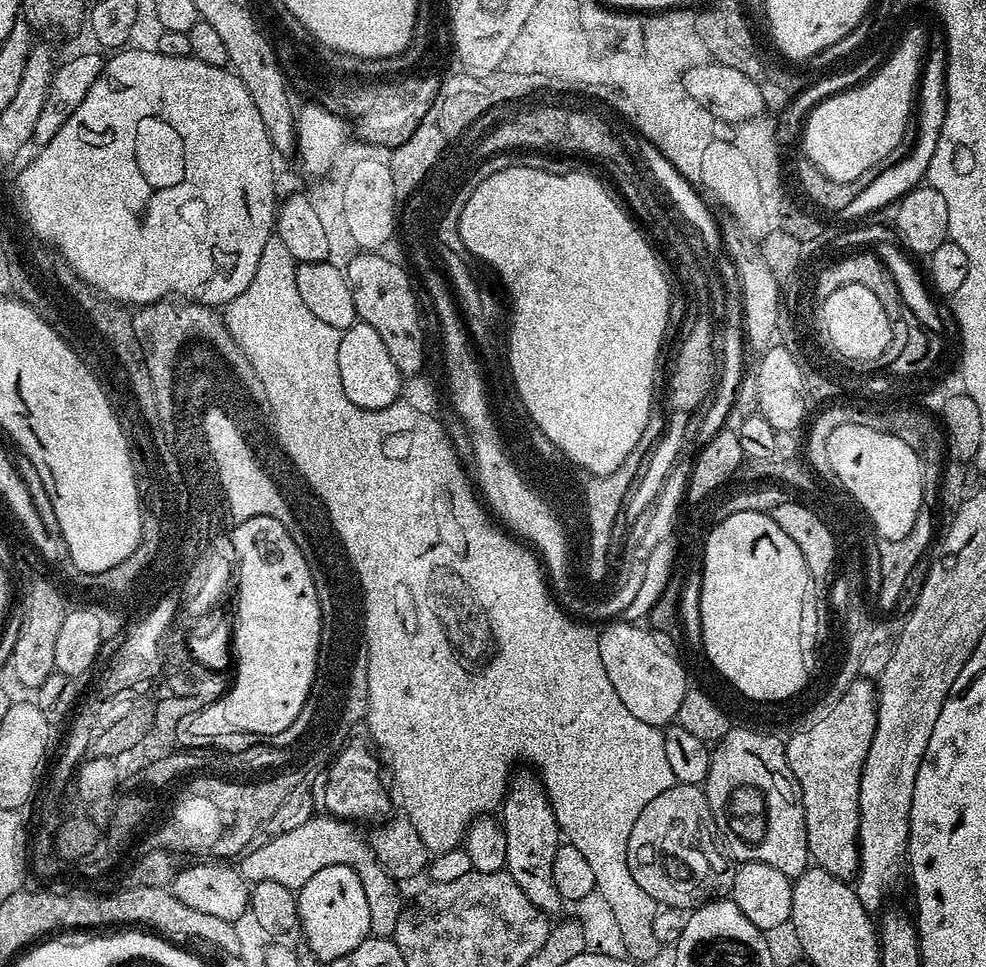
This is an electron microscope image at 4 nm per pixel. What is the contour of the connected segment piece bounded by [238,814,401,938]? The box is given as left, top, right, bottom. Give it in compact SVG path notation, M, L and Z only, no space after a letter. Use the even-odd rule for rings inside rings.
M313 814L308 821L303 822L302 826L295 827L294 830L286 830L285 833L278 832L269 835L268 841L264 846L260 846L258 850L254 850L253 853L242 857L239 861L241 864L238 864L238 871L245 881L252 884L265 880L266 882L278 882L282 886L296 890L299 889L303 881L314 878L314 874L318 874L318 870L322 870L326 866L350 866L356 871L358 878L362 878L362 886L366 890L366 902L370 902L371 935L385 938L395 937L401 909L399 907L392 908L392 896L390 893L380 892L380 876L382 877L380 863L376 860L373 845L369 842L367 844L364 841L363 834L356 828L359 827L355 823L338 820L335 816Z

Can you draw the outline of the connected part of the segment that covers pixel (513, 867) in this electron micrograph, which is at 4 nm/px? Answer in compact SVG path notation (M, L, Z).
M535 775L511 777L502 801L502 823L506 834L506 870L522 886L522 894L545 914L562 907L558 886L554 886L554 854L562 843L562 833L550 806L544 785Z

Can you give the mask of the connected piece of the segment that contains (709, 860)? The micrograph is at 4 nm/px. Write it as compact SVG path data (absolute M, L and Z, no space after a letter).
M675 784L670 790L662 790L654 802L646 802L630 830L626 862L630 866L630 874L634 874L634 882L638 882L638 886L642 886L642 890L646 890L646 894L663 907L665 904L668 908L695 910L701 904L723 897L732 886L734 864L716 830L710 802L699 784Z

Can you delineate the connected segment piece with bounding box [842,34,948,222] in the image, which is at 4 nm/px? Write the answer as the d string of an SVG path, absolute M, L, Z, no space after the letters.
M933 35L928 41L928 50L924 58L924 70L920 73L920 82L918 85L918 107L914 112L914 132L916 128L916 140L911 141L909 153L902 158L902 162L891 166L878 174L878 178L874 178L874 182L870 182L870 186L866 186L866 190L862 190L862 194L858 194L858 198L854 198L854 202L850 202L850 206L846 206L843 210L843 219L856 220L852 222L860 222L863 216L868 216L871 212L880 212L883 208L891 209L906 193L915 188L921 187L925 183L928 167L930 166L930 158L934 158L934 150L938 146L938 134L942 134L942 122L946 118L946 102L948 96L944 92L944 71L948 65L948 50L943 35Z

